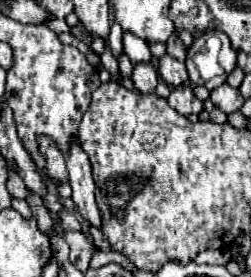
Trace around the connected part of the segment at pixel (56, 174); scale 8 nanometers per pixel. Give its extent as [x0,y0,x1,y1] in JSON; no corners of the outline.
[38,136,68,182]

